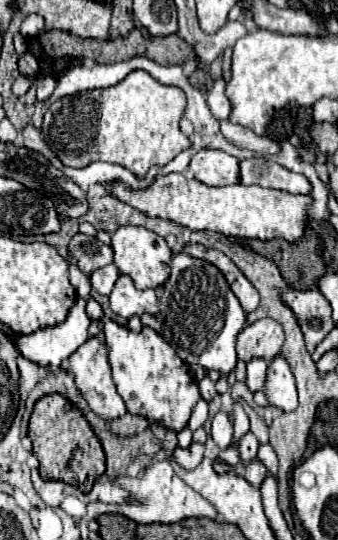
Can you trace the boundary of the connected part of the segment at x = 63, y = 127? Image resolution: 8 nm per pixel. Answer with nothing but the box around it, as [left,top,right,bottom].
[42,71,190,179]

